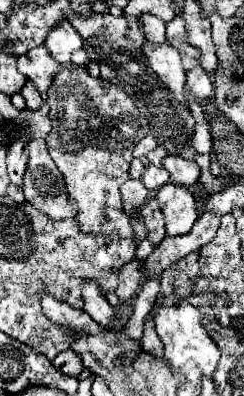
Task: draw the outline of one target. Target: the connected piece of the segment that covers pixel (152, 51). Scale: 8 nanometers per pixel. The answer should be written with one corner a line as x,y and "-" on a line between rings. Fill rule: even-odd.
146,41
144,57
158,79
176,95
176,99
186,103
186,73
182,69
180,53
168,43
154,45

